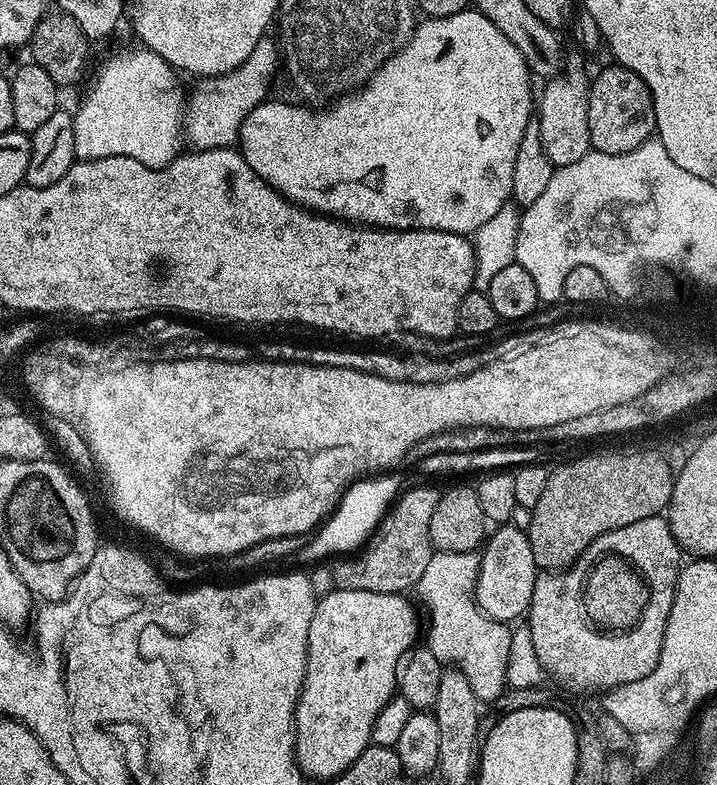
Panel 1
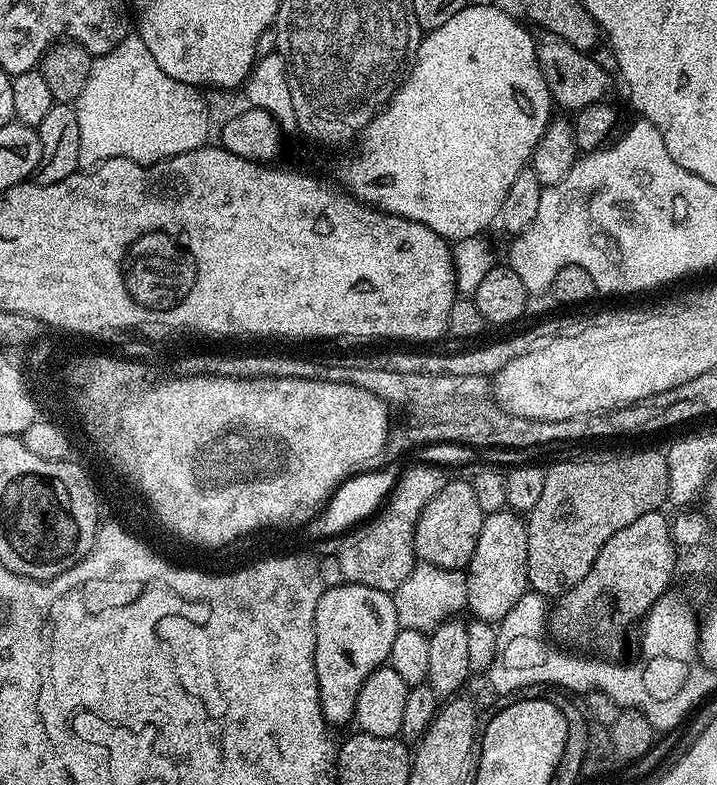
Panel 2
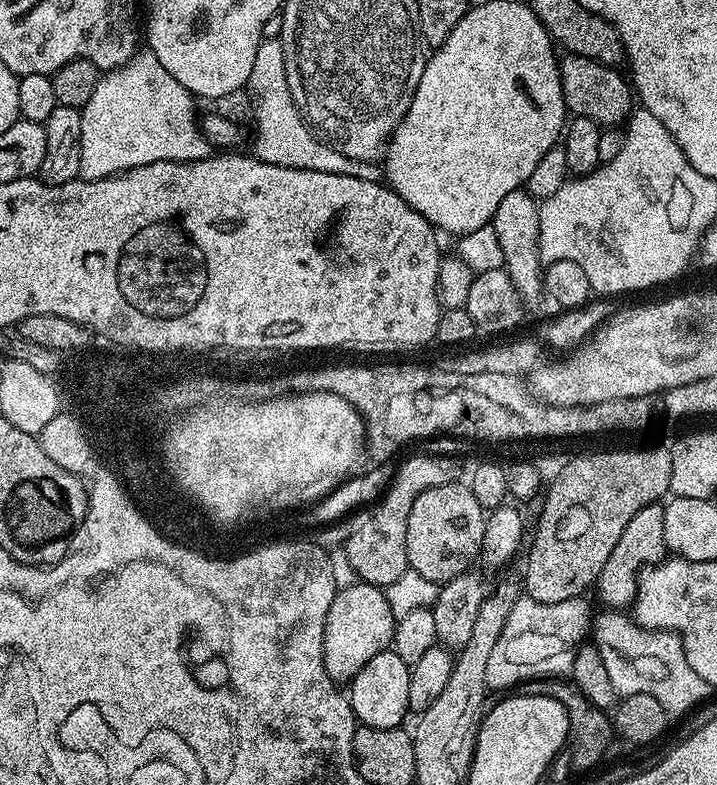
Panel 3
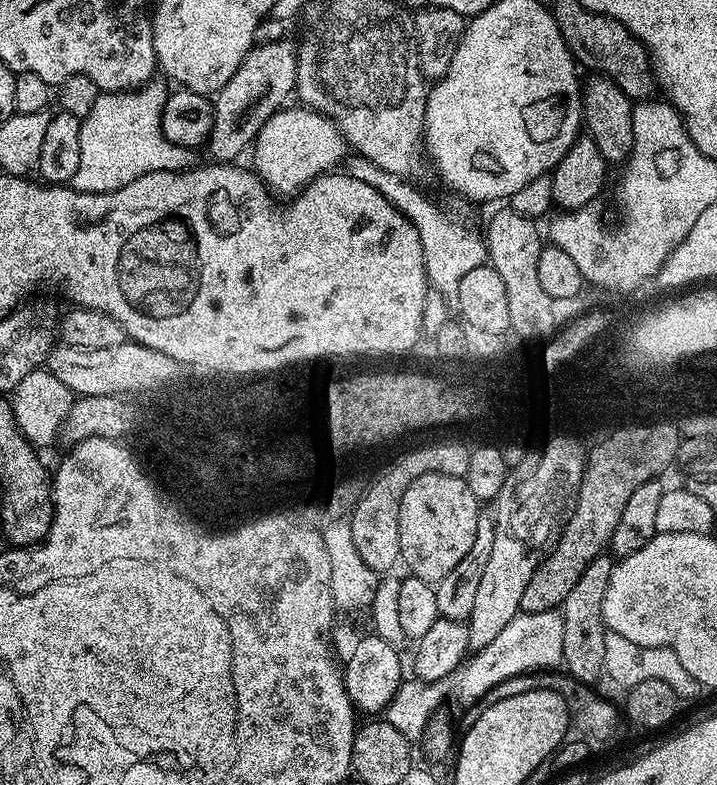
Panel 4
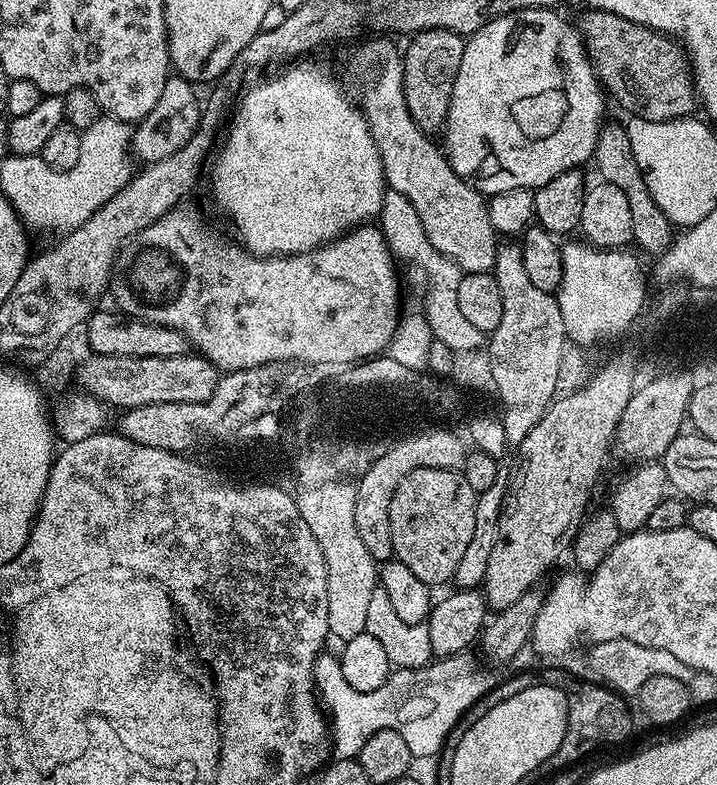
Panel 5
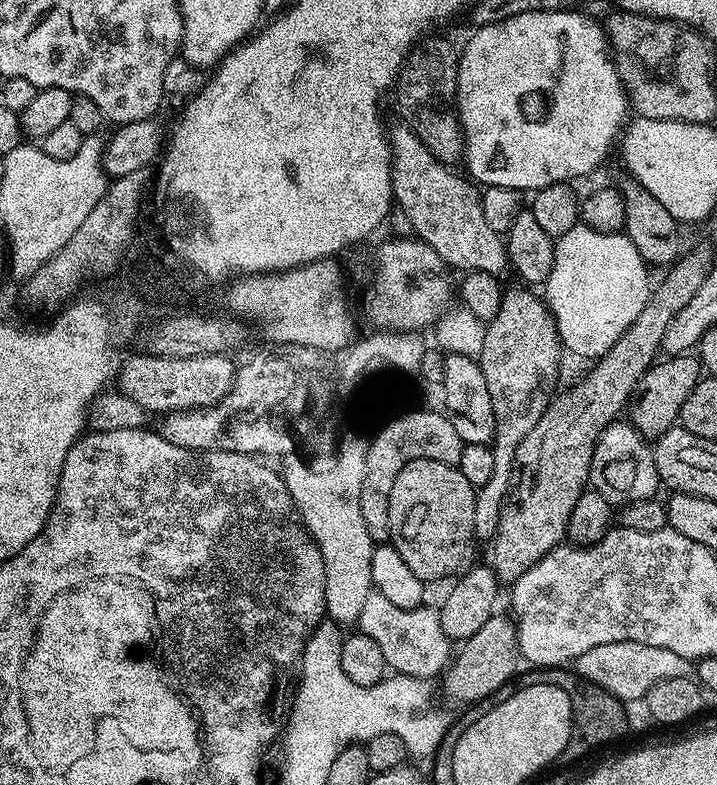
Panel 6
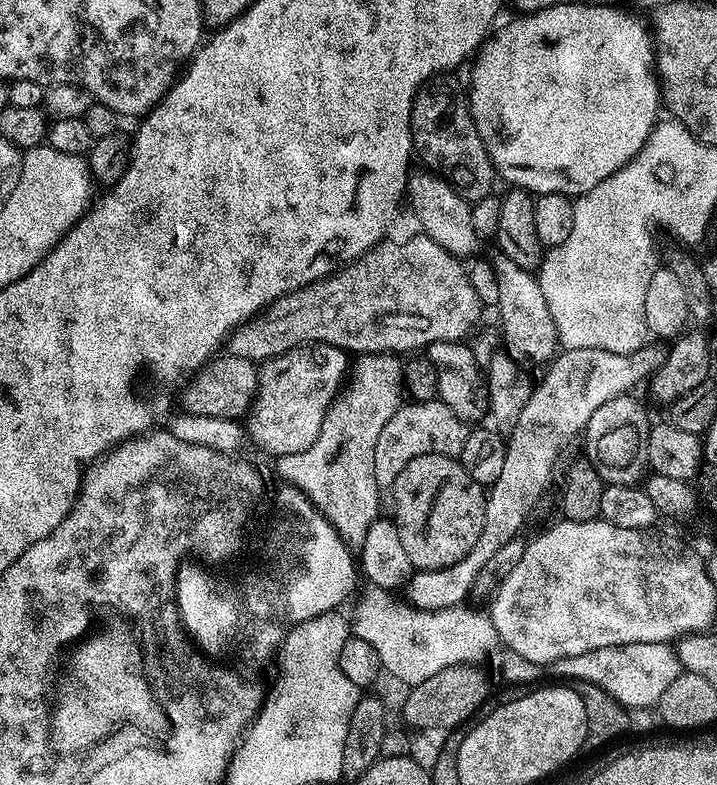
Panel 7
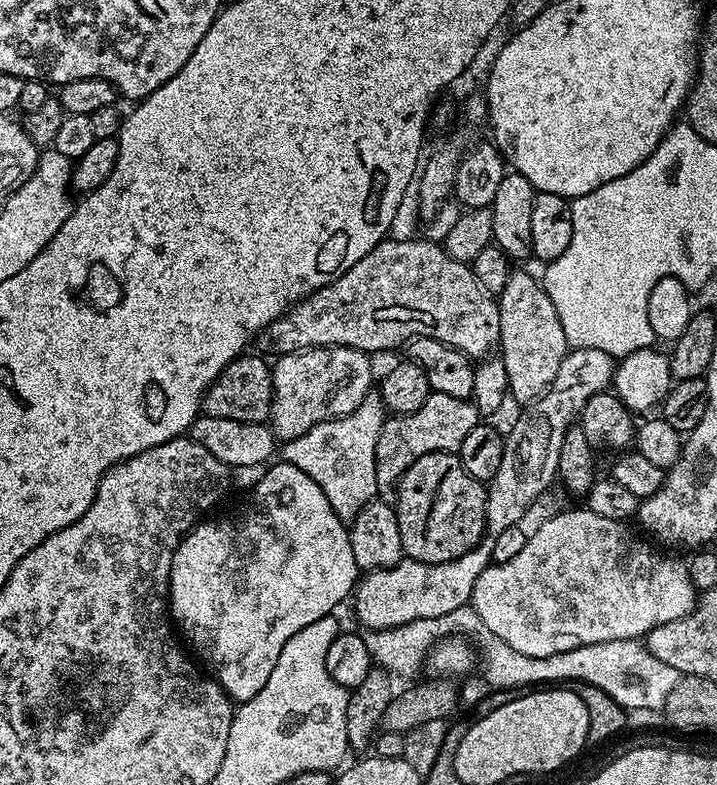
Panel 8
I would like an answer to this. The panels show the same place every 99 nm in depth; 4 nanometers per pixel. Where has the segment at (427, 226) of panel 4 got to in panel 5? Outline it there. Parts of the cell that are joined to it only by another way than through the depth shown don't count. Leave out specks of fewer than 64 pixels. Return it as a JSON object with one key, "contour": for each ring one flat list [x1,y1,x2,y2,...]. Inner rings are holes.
{"contour":[[392,189,385,191,378,226,393,255,401,261,404,259,420,268,427,280,422,310,431,328,433,339,442,342,457,354,480,348,484,342,484,334,476,326,471,325,459,309,458,283,461,281,463,272,452,259,433,246,425,235,417,210,400,192]]}

